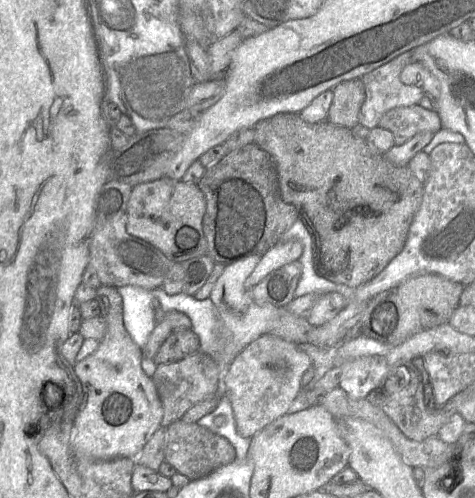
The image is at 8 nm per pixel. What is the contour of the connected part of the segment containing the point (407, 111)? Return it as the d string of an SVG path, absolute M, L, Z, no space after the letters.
M416 104L386 112L379 126L393 133L395 145L402 145L420 132L437 133L441 130L442 123L436 111Z

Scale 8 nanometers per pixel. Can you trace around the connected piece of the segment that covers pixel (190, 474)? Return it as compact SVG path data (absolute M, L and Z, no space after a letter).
M176 421L166 428L164 438L164 458L177 472L191 481L203 478L219 467L236 460L234 446L223 436L196 423Z

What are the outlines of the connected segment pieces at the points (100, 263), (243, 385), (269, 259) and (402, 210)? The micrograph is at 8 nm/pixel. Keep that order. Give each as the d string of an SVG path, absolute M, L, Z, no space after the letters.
M108 179L100 189L95 200L88 264L94 268L104 286L132 285L148 290L155 289L162 286L172 262L151 243L127 232L127 204L132 188L129 184Z
M271 333L259 336L239 352L222 375L224 394L231 403L237 432L251 439L268 424L287 414L310 366L310 357L299 345Z
M290 239L287 242L278 242L262 254L259 263L245 280L245 287L251 289L272 271L298 260L302 251L303 245L297 239Z
M278 113L258 122L253 128L255 138L254 143L269 153L276 164L282 199L284 202L292 204L297 208L299 217L302 218L303 222L312 233L314 271L317 275L336 284L346 285L352 289L371 281L403 249L411 223L422 203L424 183L412 173L408 165L394 165L386 158L385 154L375 150L367 142L367 138L362 138L357 135L354 132L354 129L335 125L327 120L318 123L310 123L304 121L297 113Z

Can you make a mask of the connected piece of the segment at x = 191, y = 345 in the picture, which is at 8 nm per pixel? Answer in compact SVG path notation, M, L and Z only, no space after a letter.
M173 329L154 357L157 365L178 361L200 351L198 335L192 329Z

